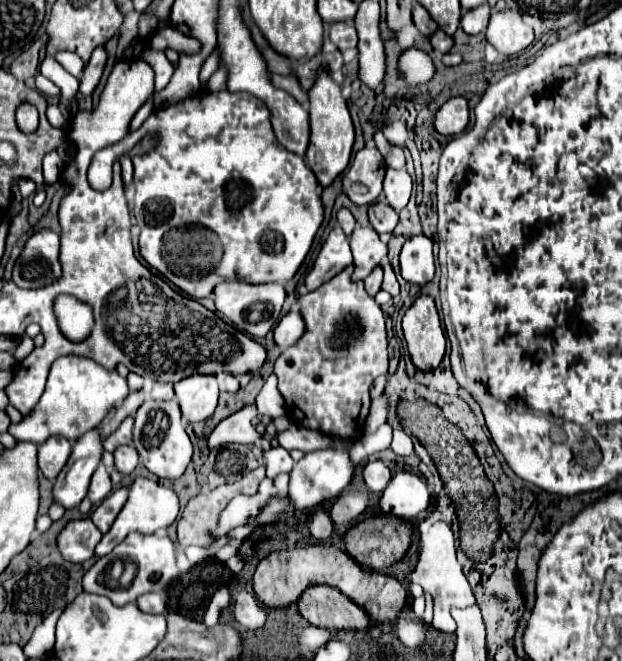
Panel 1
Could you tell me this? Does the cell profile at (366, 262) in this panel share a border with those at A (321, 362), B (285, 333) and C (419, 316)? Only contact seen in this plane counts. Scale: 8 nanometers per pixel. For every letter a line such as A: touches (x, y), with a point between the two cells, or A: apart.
A: touches (353, 273)
B: apart
C: apart

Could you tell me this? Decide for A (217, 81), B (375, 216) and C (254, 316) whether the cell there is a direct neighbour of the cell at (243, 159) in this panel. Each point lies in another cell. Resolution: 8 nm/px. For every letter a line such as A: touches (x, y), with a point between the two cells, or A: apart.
A: touches (213, 90)
B: apart
C: touches (247, 283)

